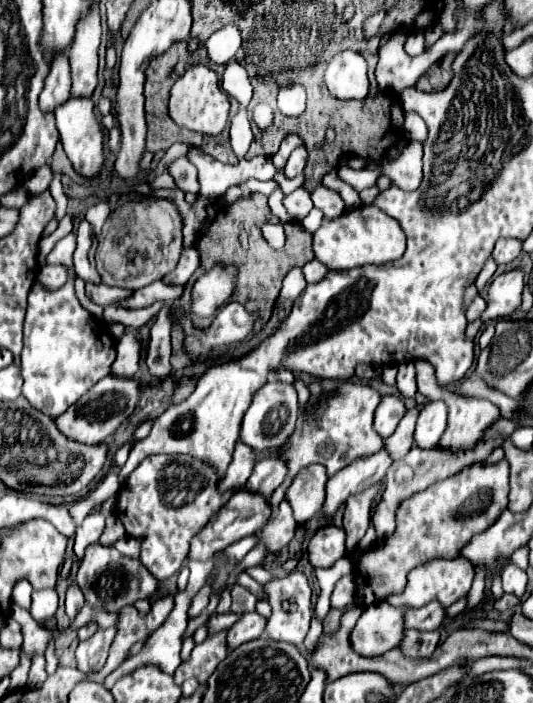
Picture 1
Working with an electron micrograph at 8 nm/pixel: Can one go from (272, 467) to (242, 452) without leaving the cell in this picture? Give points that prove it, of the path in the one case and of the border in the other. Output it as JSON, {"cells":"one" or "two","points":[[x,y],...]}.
{"cells":"two","points":[[244,490],[245,485],[247,484],[247,481],[249,480],[251,473],[253,472],[258,457]]}

